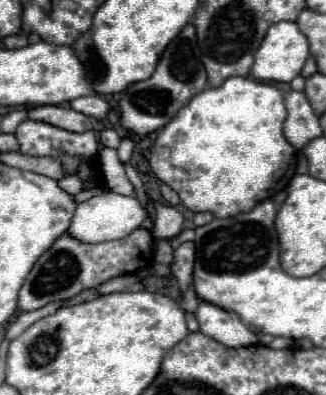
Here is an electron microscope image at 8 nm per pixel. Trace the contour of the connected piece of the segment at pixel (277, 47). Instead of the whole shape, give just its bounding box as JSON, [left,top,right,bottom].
[250,22,310,82]

